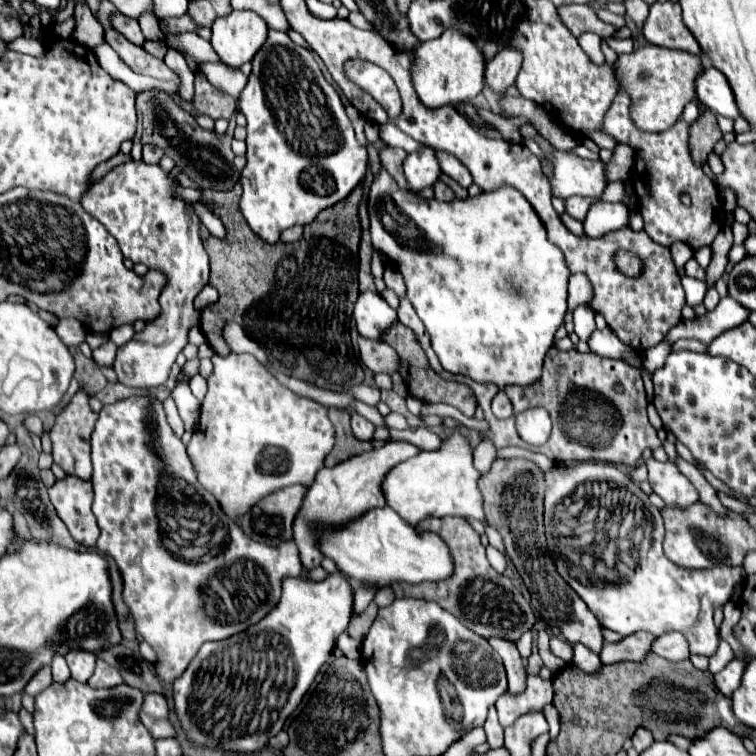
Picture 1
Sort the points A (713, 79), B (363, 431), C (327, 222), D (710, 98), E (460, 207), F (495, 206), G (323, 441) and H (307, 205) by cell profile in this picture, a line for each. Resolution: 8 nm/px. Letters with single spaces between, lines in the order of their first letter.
A D
B
C
E F
G
H

